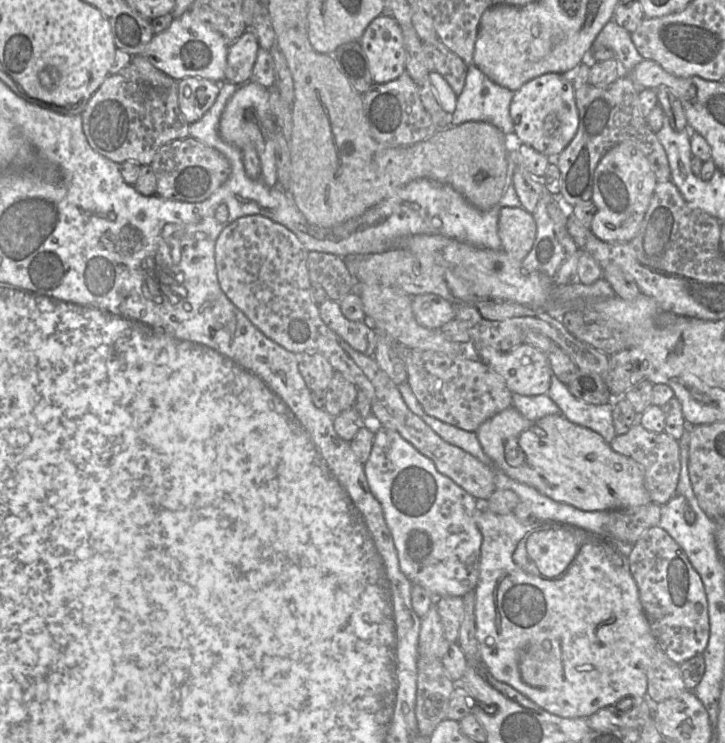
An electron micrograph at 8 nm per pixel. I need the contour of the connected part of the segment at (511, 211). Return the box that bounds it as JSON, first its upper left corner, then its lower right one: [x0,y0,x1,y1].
[498,207,537,261]

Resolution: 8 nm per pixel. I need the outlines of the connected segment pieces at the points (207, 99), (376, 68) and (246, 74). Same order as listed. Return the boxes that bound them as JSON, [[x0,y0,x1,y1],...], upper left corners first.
[[177,77,220,124],[360,17,405,83],[225,29,259,84]]

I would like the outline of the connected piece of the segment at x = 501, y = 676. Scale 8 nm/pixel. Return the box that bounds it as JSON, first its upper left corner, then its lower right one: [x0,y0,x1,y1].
[475,505,659,718]

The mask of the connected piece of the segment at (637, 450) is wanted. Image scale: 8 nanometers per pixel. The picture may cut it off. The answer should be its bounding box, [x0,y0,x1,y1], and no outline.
[609,422,680,505]

